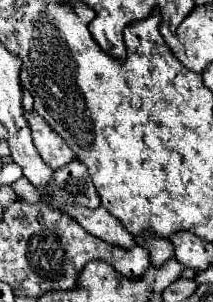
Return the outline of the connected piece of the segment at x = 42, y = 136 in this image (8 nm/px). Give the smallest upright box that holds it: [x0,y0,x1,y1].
[26,111,74,169]

